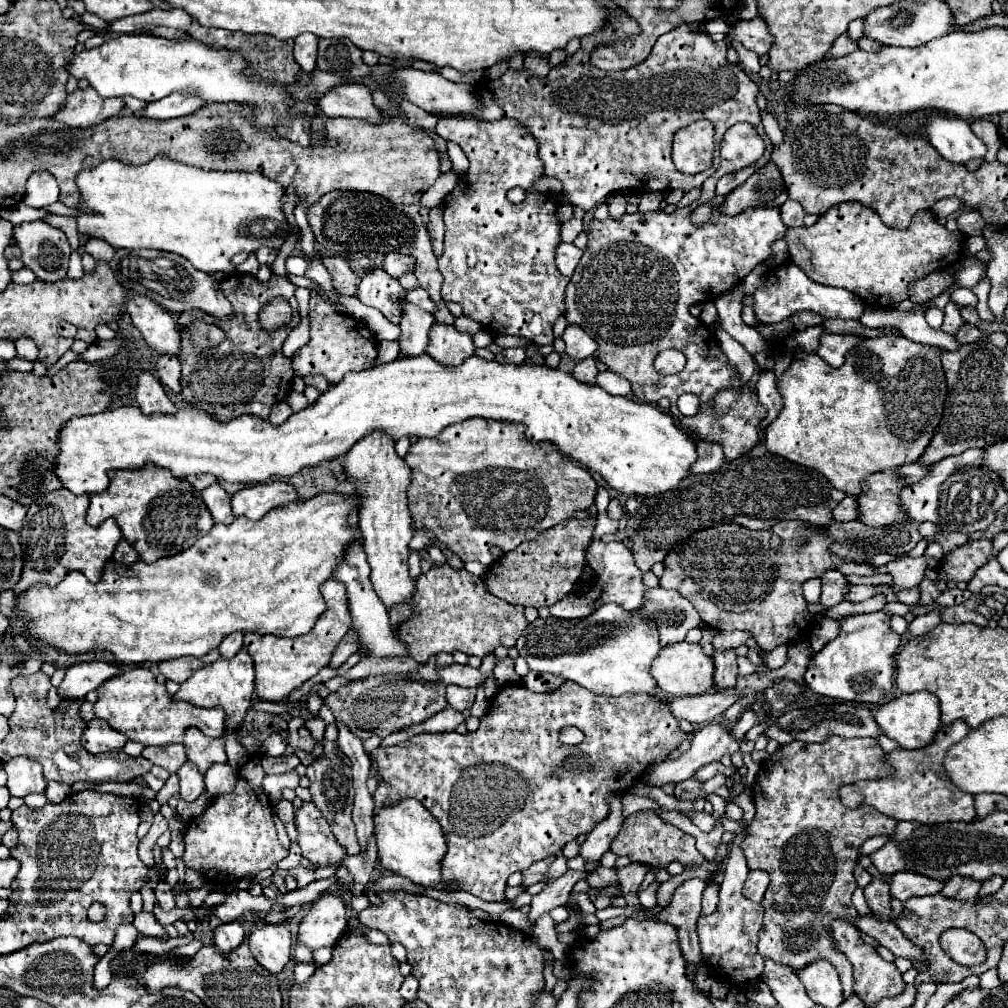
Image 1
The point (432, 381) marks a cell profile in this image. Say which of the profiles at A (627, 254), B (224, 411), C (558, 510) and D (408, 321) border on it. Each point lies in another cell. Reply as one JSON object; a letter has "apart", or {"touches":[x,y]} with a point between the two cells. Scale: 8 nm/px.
{"A":{"touches":[681,426]},"B":{"touches":[227,420]},"C":{"touches":[524,432]},"D":{"touches":[415,356]}}

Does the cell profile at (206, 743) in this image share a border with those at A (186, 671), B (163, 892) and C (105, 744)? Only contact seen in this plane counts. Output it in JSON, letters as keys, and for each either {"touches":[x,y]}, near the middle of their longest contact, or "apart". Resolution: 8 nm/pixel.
{"A":"apart","B":"apart","C":"apart"}

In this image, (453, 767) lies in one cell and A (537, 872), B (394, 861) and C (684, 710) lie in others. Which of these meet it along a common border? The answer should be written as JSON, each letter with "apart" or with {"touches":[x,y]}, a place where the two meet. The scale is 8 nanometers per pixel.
{"A":{"touches":[536,861]},"B":{"touches":[440,828]},"C":{"touches":[668,708]}}

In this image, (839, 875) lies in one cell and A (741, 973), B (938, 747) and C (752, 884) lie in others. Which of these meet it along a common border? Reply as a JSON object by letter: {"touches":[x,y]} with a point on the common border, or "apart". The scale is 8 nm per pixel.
{"A":{"touches":[747,833]},"B":{"touches":[865,802]},"C":{"touches":[769,882]}}

